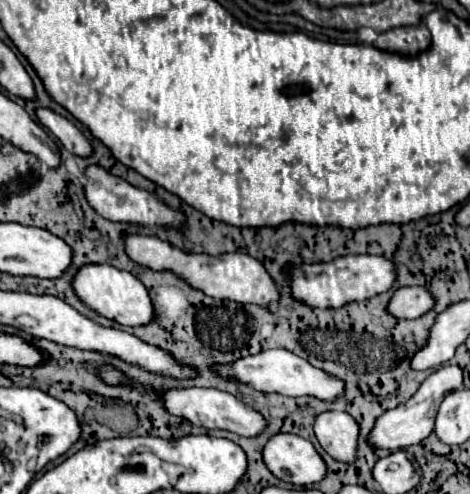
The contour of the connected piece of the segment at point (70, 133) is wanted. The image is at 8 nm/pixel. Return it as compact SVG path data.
M36 109L36 117L38 121L50 129L58 139L60 143L74 155L80 155L80 157L88 157L92 155L92 147L88 143L88 139L80 133L80 129L76 129L66 117L54 113L52 109Z

